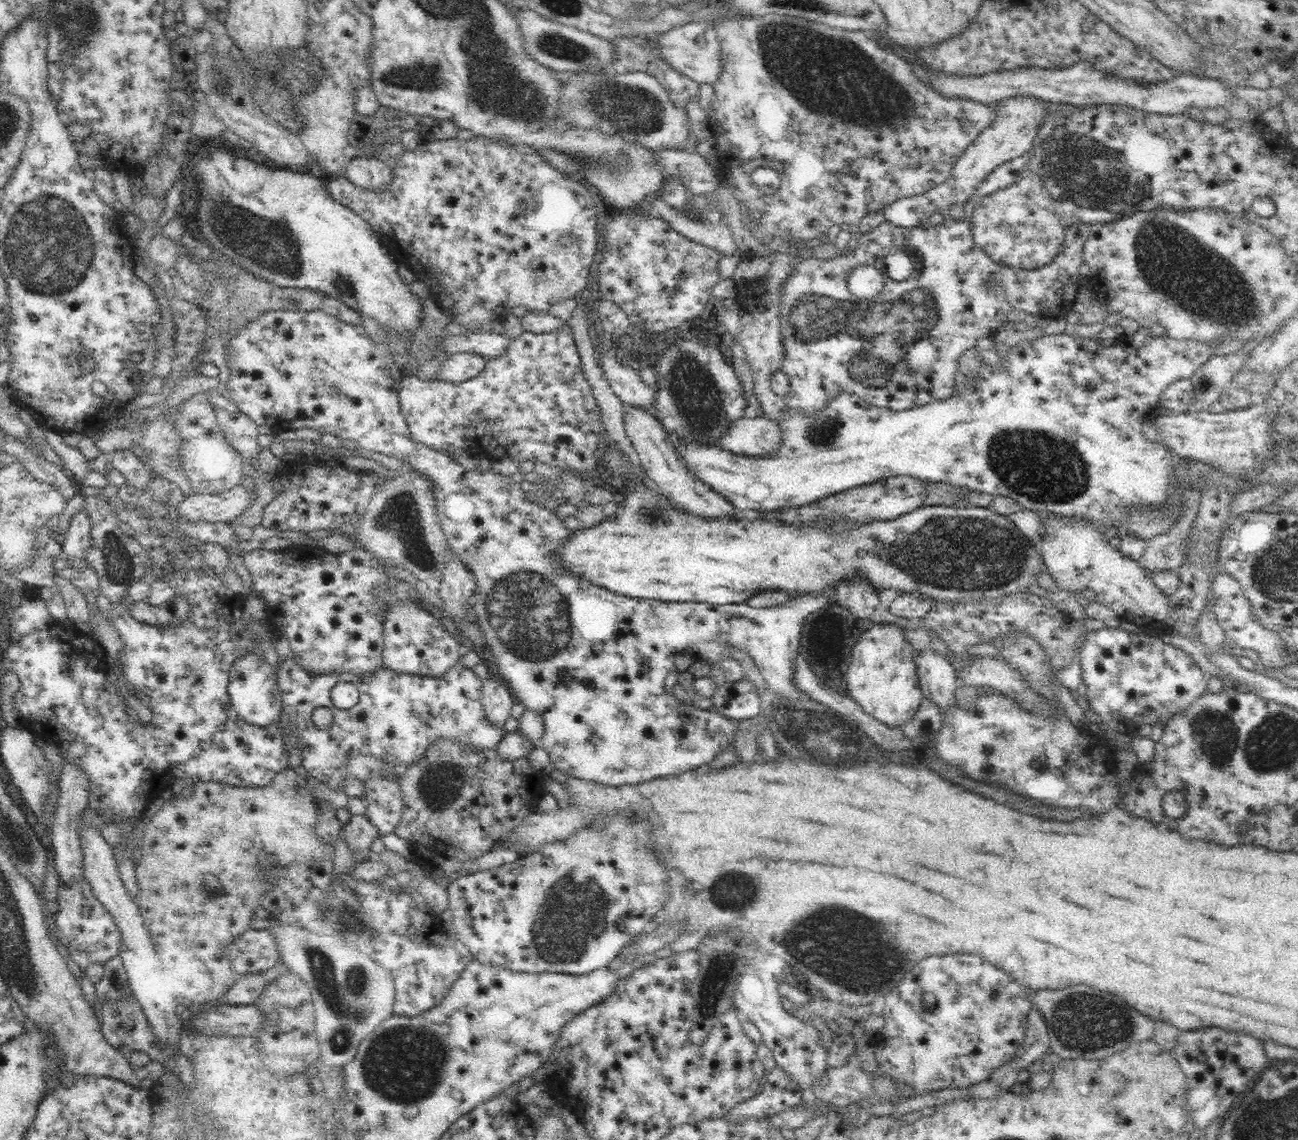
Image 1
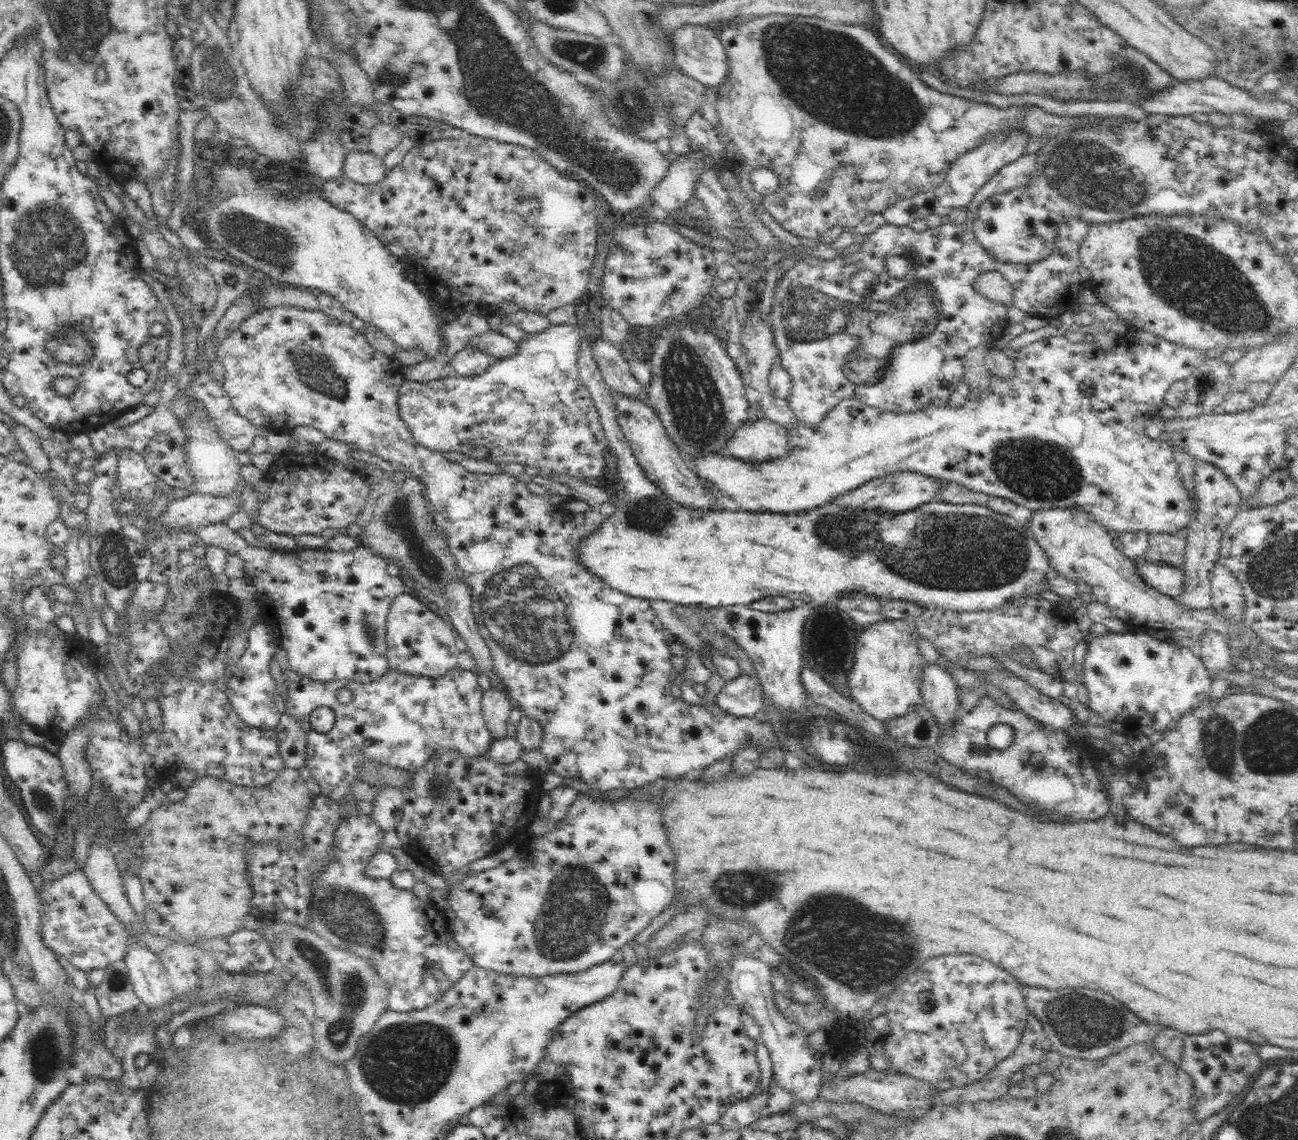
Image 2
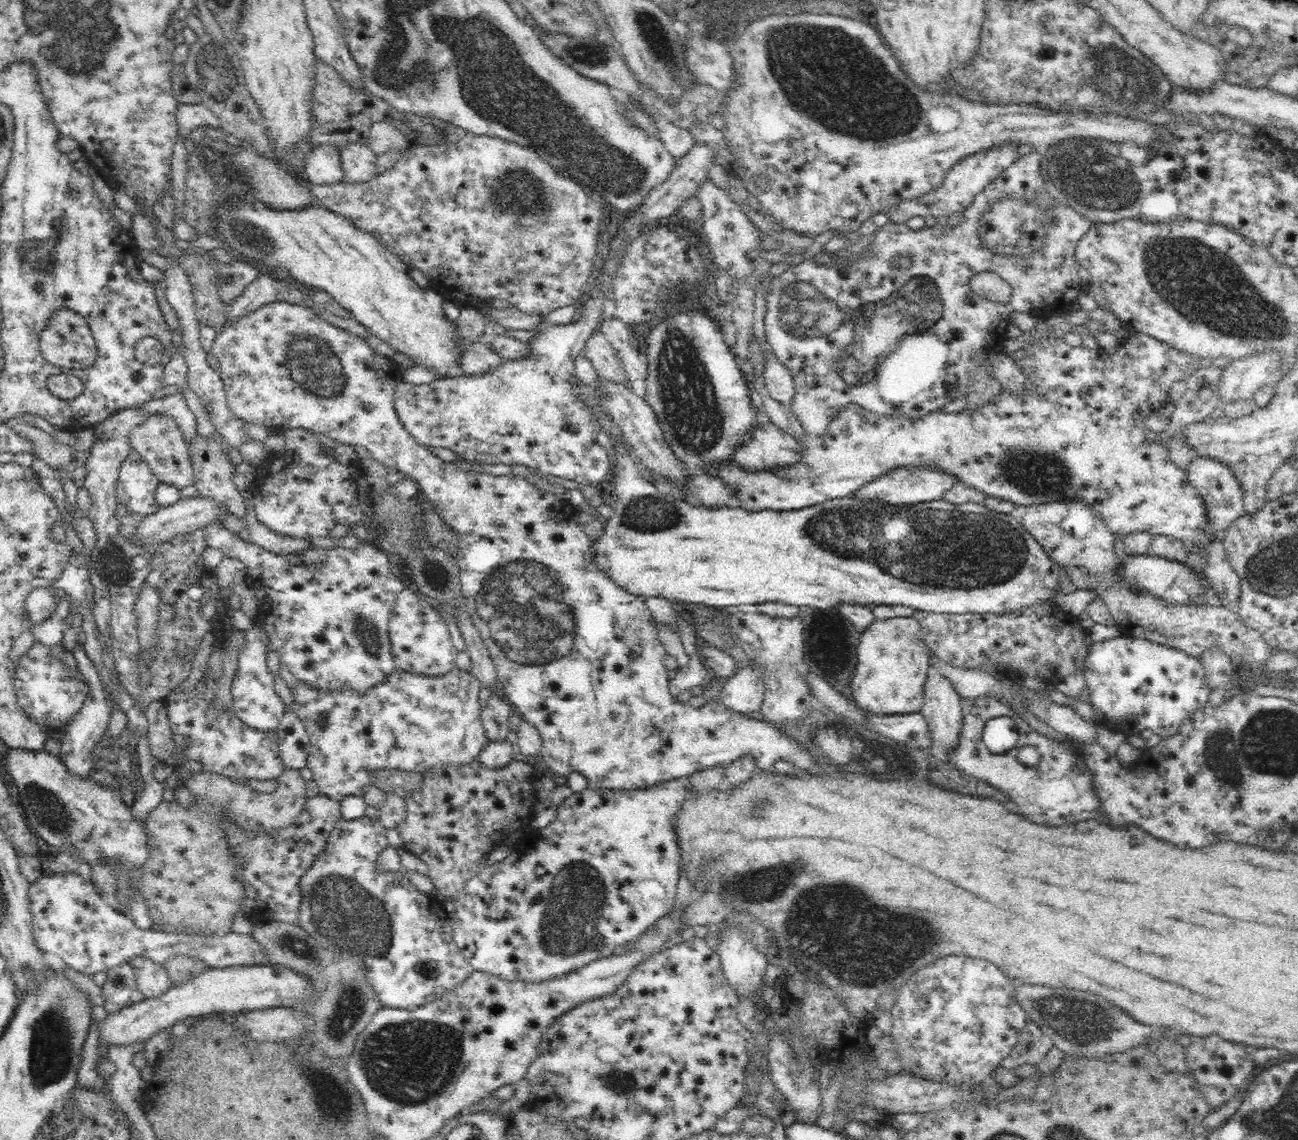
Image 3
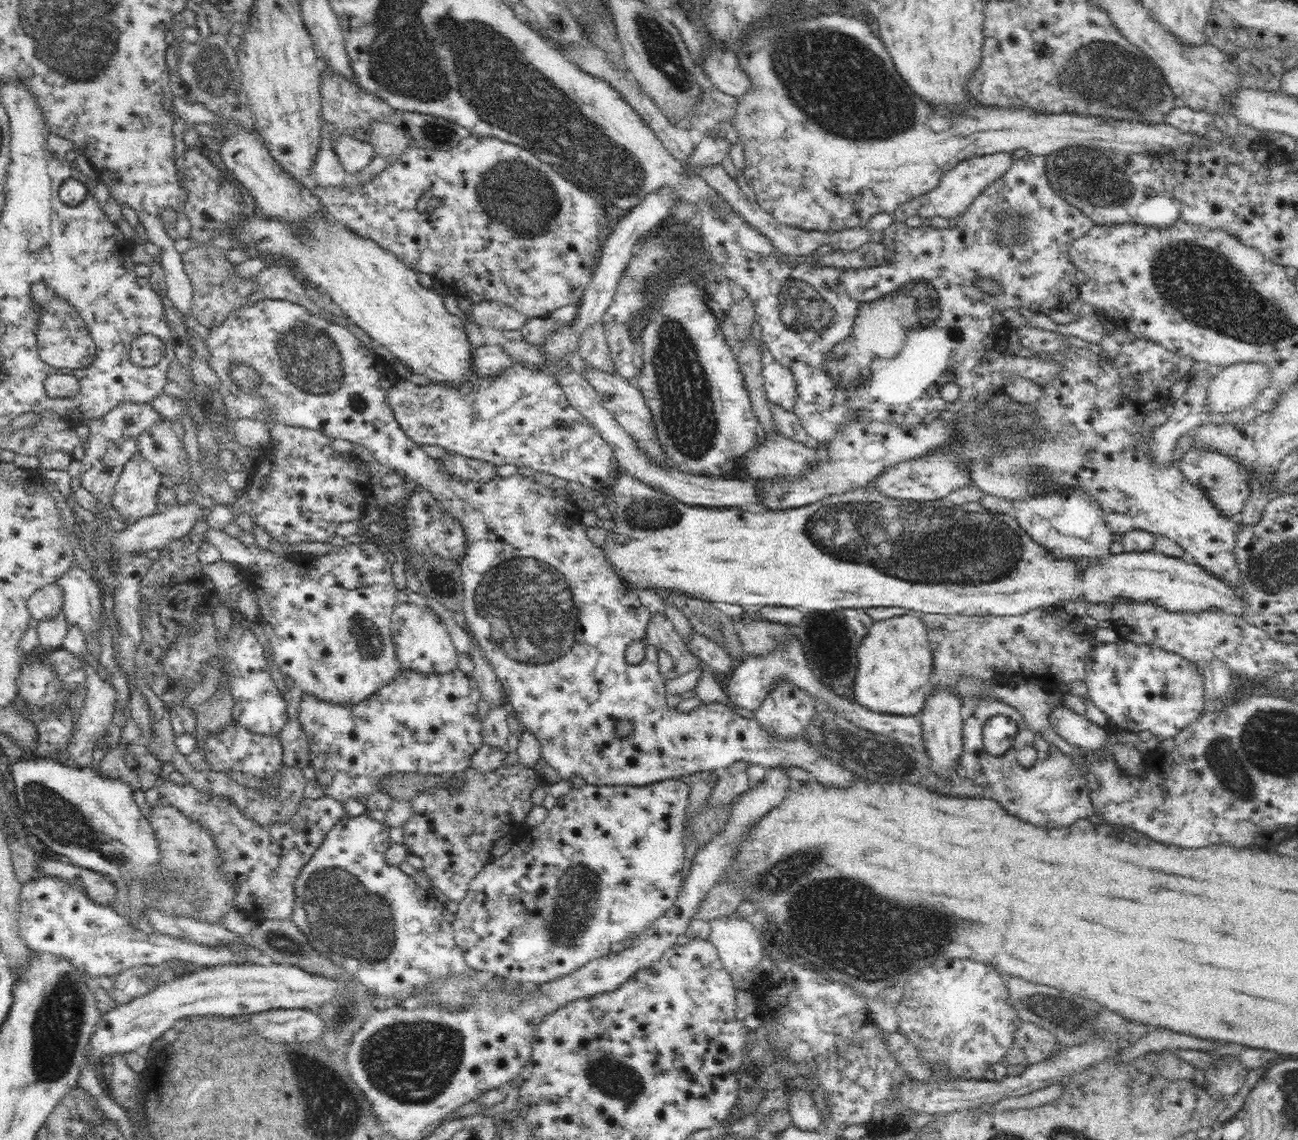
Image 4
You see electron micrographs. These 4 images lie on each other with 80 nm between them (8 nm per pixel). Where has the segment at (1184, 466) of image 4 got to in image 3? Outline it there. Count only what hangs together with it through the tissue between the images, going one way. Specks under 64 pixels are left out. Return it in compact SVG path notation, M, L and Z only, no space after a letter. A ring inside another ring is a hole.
M1197 456L1187 472L1187 477L1198 497L1202 499L1202 505L1204 505L1204 524L1200 526L1200 535L1196 539L1192 538L1186 545L1186 567L1201 582L1201 592L1195 597L1194 601L1190 602L1190 605L1208 606L1213 601L1211 587L1206 580L1207 558L1211 557L1211 546L1215 544L1215 540L1244 512L1243 497L1241 496L1240 485L1230 474L1230 469L1224 467L1222 463L1214 461L1214 459Z

